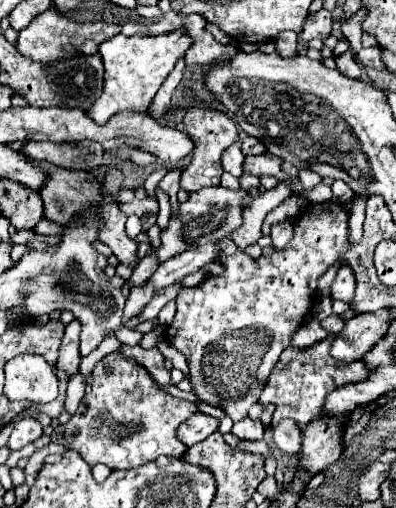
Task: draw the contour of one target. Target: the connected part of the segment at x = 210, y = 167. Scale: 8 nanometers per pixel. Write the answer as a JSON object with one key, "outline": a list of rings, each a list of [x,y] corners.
{"outline":[[[202,106],[202,108],[190,108],[190,110],[186,110],[184,126],[186,126],[186,132],[188,132],[192,138],[198,138],[198,150],[194,150],[190,166],[182,172],[180,186],[182,186],[184,190],[188,190],[188,192],[200,190],[200,188],[204,188],[204,186],[218,186],[218,184],[220,184],[220,176],[222,176],[222,172],[224,172],[222,166],[220,166],[220,154],[222,154],[234,140],[238,140],[238,126],[236,126],[236,122],[234,122],[226,112],[214,110],[214,108],[210,108],[210,106]]]}

